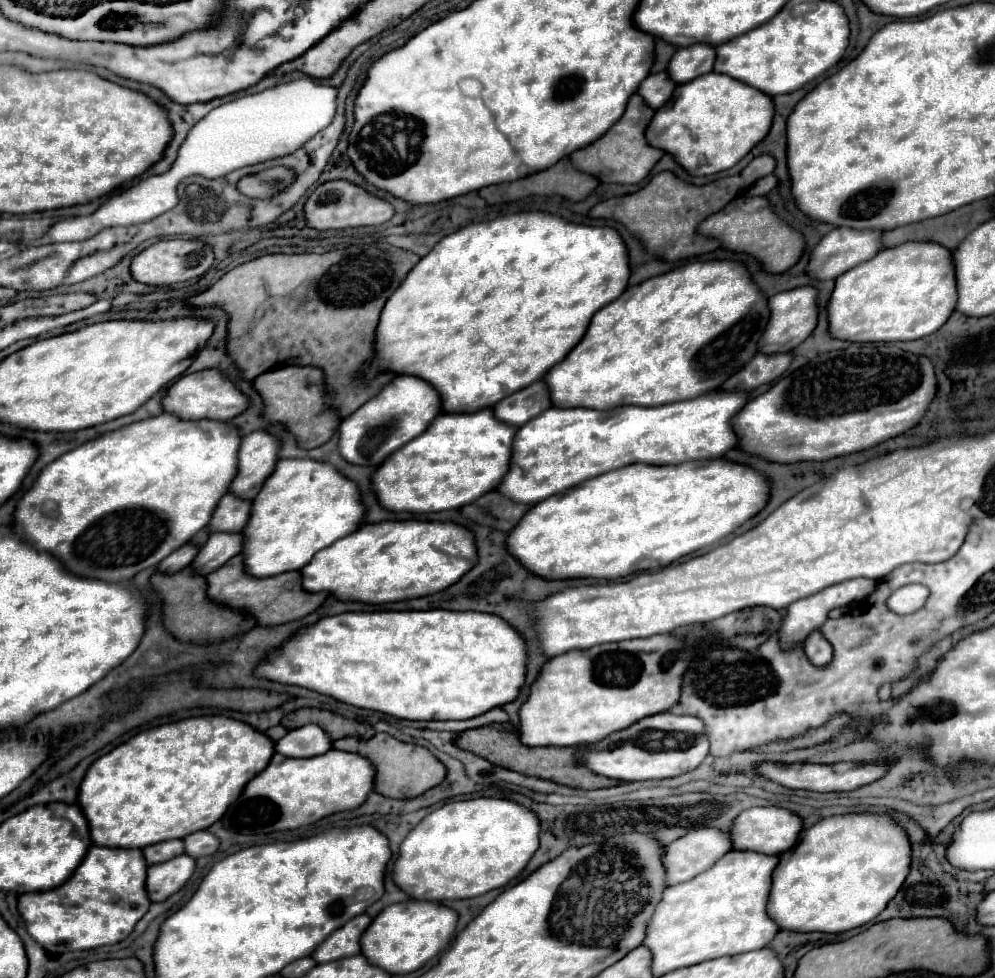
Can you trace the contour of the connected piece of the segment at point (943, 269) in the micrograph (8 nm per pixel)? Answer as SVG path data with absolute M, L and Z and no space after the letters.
M906 242L880 250L868 262L854 266L836 278L828 300L828 334L850 342L906 342L936 332L956 304L956 278L952 274L952 252L936 242Z

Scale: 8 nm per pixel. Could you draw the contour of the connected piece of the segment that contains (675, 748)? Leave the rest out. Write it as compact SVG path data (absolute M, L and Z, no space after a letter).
M672 712L642 718L626 730L614 732L596 744L584 744L582 760L600 776L616 780L660 780L694 770L710 750L706 726L696 716L676 716Z

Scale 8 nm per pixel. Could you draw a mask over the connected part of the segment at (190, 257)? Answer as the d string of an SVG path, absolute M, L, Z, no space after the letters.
M160 240L132 258L130 274L140 284L164 288L202 276L212 266L212 262L214 262L212 248L200 240Z

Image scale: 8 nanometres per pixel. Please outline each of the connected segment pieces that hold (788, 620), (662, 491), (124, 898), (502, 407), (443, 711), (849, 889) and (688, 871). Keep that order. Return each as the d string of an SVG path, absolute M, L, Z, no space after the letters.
M855 578L848 580L848 582L840 582L836 586L828 586L824 588L822 592L818 594L812 594L792 606L788 606L788 614L784 618L782 626L780 628L780 644L783 650L789 650L793 645L803 646L804 640L812 632L812 630L818 630L826 618L828 618L828 612L834 610L834 608L840 608L840 606L846 606L850 602L860 602L865 600L876 587L876 581L868 578Z
M698 460L676 466L630 464L532 506L508 534L508 552L540 578L616 580L642 570L664 568L692 552L712 546L750 520L768 502L770 482L756 470L726 460Z
M92 846L68 882L54 890L28 892L20 896L18 910L26 922L26 930L30 932L30 936L50 954L62 954L70 950L92 950L124 940L150 906L146 894L148 866L144 866L144 858L140 858L140 854L142 850L108 850L104 846Z
M534 382L532 386L526 386L524 390L518 390L516 394L510 394L508 398L500 400L492 410L494 418L508 426L522 426L540 412L544 412L550 406L548 390L544 382Z
M426 610L426 612L346 612L338 616L328 616L318 620L314 626L308 626L302 630L296 638L286 642L278 652L274 652L270 658L266 658L262 664L258 664L258 676L282 682L282 684L296 684L304 686L322 694L328 694L336 700L342 700L346 704L378 710L396 718L408 718L408 720L468 720L474 716L480 716L492 708L504 706L518 698L520 688L526 680L526 662L528 662L528 646L526 640L518 630L514 630L512 624L508 624L504 618L496 614L486 612L450 612L450 610Z
M844 814L830 816L800 832L796 846L780 854L780 862L772 872L772 890L768 898L768 914L780 930L792 932L826 932L840 934L872 922L886 904L896 896L910 872L910 842L904 830L884 814Z
M694 828L684 838L664 846L664 868L668 886L686 882L714 866L714 862L732 850L728 832L716 828Z

